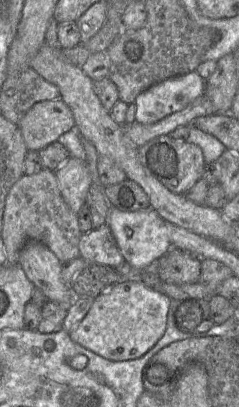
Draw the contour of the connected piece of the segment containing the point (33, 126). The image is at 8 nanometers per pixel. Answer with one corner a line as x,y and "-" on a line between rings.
60,98
34,104
17,125
28,150
39,151
75,128
69,106

